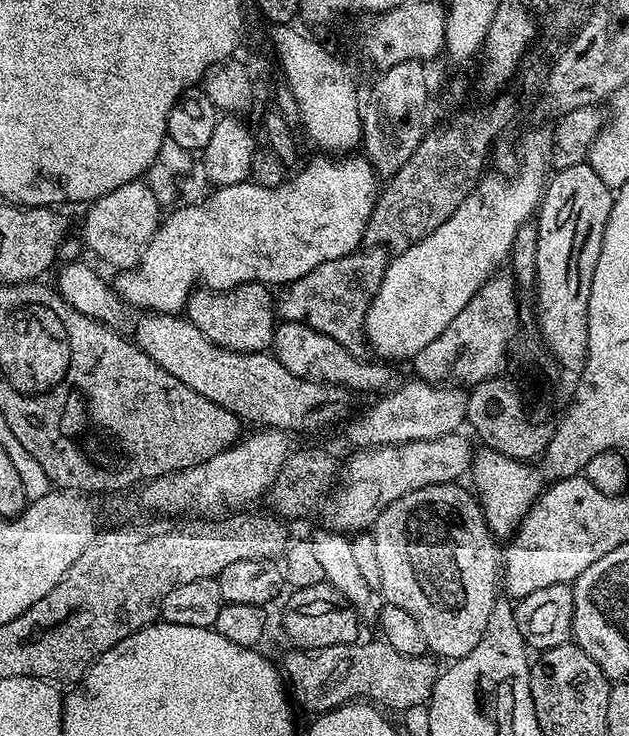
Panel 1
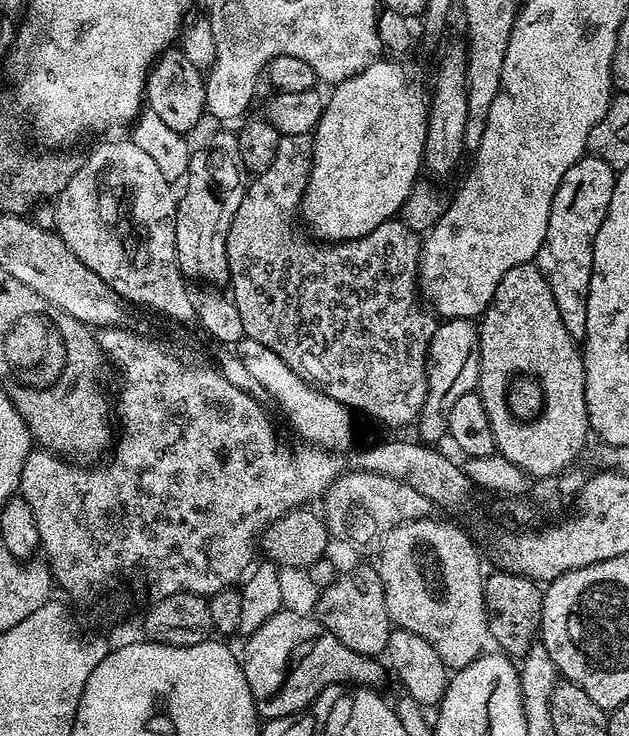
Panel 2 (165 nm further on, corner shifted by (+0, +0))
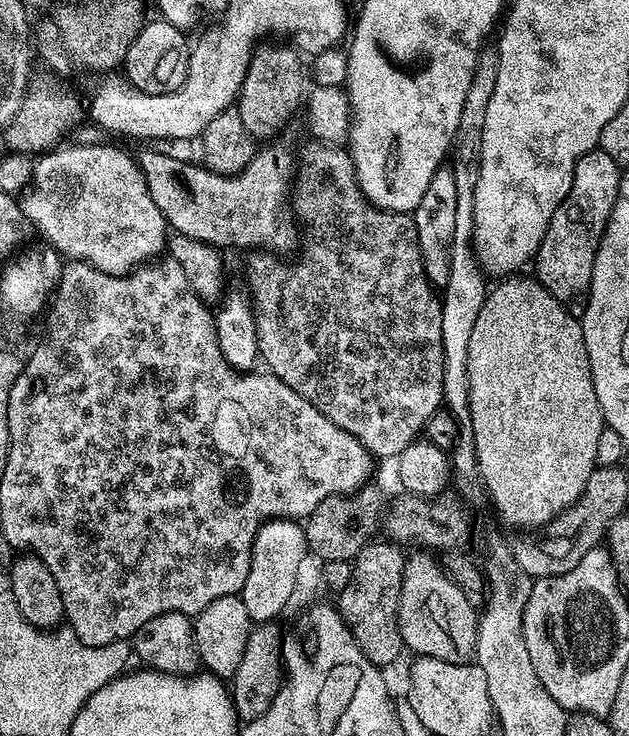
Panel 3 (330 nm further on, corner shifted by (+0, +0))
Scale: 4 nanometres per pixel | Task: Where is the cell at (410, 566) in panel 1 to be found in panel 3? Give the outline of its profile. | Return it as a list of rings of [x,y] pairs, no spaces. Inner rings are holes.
[[[416,550],[404,561],[400,601],[398,602],[398,630],[405,649],[416,656],[438,658],[442,662],[463,664],[473,659],[476,650],[478,612],[466,602],[466,594],[454,586],[441,561],[424,550]]]

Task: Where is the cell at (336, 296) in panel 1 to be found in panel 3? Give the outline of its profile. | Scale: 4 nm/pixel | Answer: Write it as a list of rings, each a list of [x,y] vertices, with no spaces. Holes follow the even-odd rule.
[[[311,142],[298,156],[298,171],[294,176],[294,191],[290,196],[290,208],[295,219],[302,225],[302,247],[299,249],[297,264],[280,264],[281,257],[267,250],[256,250],[248,260],[248,288],[250,299],[254,305],[256,318],[256,341],[260,351],[259,359],[264,360],[267,371],[277,376],[290,390],[298,390],[310,406],[317,408],[334,426],[346,430],[366,446],[373,457],[399,456],[406,446],[417,439],[418,433],[427,424],[435,412],[441,411],[444,403],[442,394],[442,314],[440,313],[441,297],[437,289],[432,287],[424,273],[422,254],[418,246],[418,234],[407,212],[387,212],[365,200],[362,190],[356,181],[356,171],[347,147],[337,146],[331,142]]]

